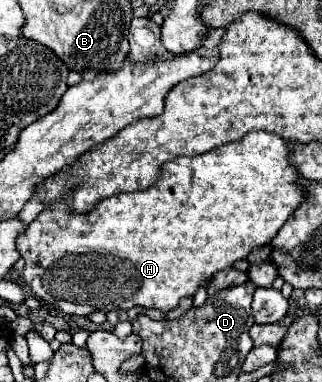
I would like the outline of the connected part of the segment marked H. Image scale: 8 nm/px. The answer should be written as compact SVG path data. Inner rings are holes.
M248 132L242 140L238 142L228 142L216 150L210 150L206 154L194 156L194 158L176 158L170 160L162 166L162 176L160 180L150 186L144 192L132 192L132 194L118 194L118 196L110 196L104 198L96 204L94 210L86 212L86 214L78 214L74 210L68 210L68 206L64 202L54 202L50 206L44 208L44 212L40 212L38 218L28 224L28 228L16 239L16 245L21 257L26 260L26 268L24 268L24 282L34 290L36 298L50 302L52 306L58 306L58 310L66 316L88 316L94 310L100 312L110 312L116 308L128 310L132 306L144 306L144 308L156 308L160 312L170 312L172 308L178 306L180 298L184 296L192 296L198 288L198 284L202 280L212 278L216 272L230 268L236 260L242 260L248 256L248 252L256 246L264 246L272 240L272 236L276 236L276 232L282 228L282 224L290 218L290 214L300 206L302 196L304 196L304 188L296 184L298 180L298 172L292 170L292 166L288 164L288 142L276 134L270 132Z

